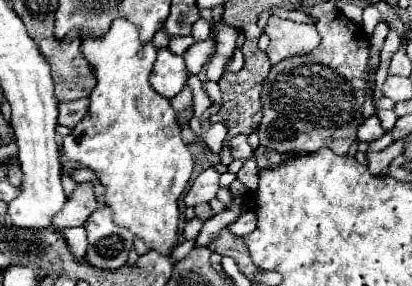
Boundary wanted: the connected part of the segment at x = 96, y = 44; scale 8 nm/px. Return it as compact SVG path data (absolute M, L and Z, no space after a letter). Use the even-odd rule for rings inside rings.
M118 18L110 32L102 38L84 38L82 54L92 66L96 76L96 88L90 94L90 108L84 120L64 138L62 154L70 160L76 160L96 172L98 180L104 186L104 202L114 212L114 222L122 228L128 228L134 236L142 238L150 250L156 250L164 256L170 256L178 246L178 198L184 192L192 170L194 160L190 146L182 142L180 128L176 124L176 114L170 106L170 100L152 90L148 76L156 60L156 48L152 44L142 44L138 38L138 28Z

